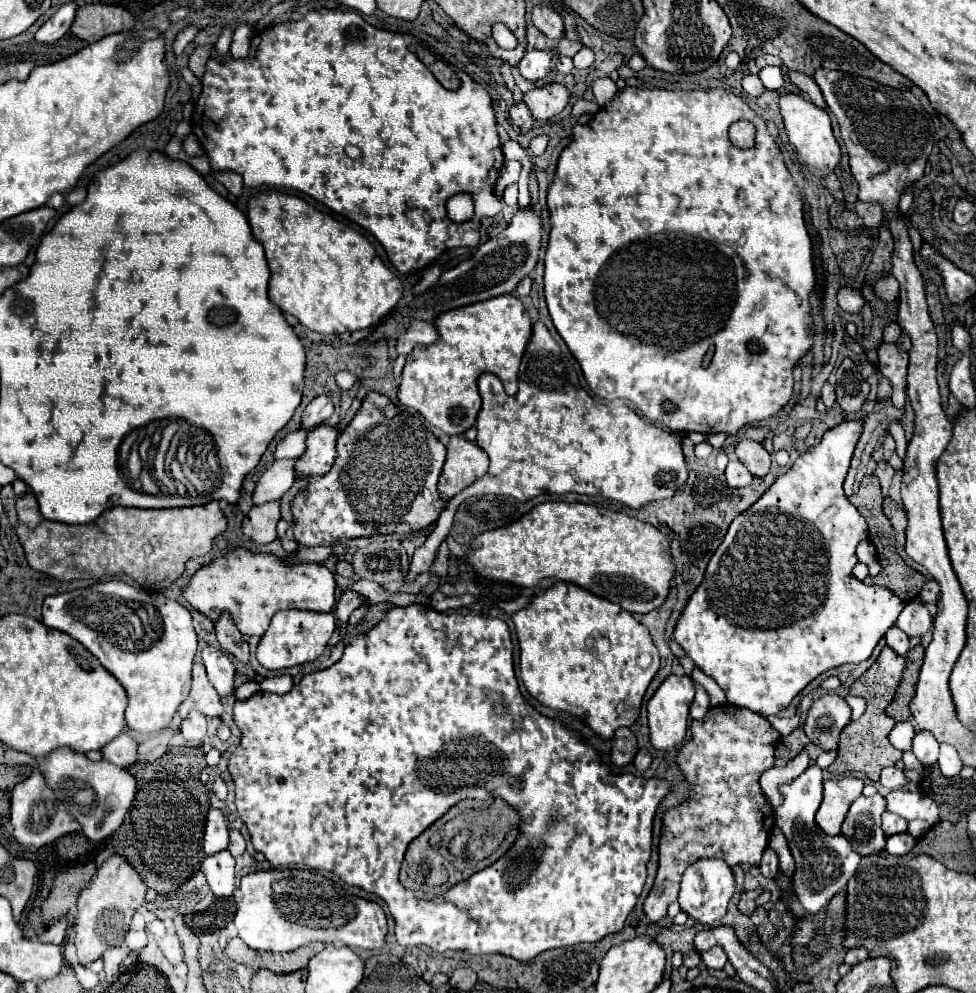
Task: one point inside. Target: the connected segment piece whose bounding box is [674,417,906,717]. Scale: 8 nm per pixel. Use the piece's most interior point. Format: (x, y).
(779, 605)

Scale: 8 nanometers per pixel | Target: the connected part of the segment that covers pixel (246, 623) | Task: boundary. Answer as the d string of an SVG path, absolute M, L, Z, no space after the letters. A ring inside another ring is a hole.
M238 547L202 565L182 589L182 597L212 623L216 623L222 613L228 613L242 635L262 637L276 611L332 611L336 603L336 581L332 571L320 563L284 563L274 553L252 553L246 547Z

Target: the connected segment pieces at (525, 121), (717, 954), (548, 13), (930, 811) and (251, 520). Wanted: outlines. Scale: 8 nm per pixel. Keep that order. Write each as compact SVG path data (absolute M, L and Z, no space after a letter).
M524 101L514 103L514 105L510 107L510 119L512 119L512 123L518 125L520 129L532 129L532 127L534 127L534 117L532 117L532 113L530 113L530 109L526 107Z
M712 947L712 949L708 949L708 951L702 953L702 961L710 969L724 969L724 963L728 959L726 959L726 953L724 953L722 947Z
M538 5L538 7L532 9L532 23L548 39L558 39L564 33L562 17L556 11L552 11L550 7L544 7L544 5Z
M890 791L886 795L886 803L888 803L888 811L904 817L906 821L924 819L930 825L938 823L936 803L918 791Z
M268 501L256 505L242 521L242 531L260 545L272 543L276 539L276 523L280 521L280 501Z

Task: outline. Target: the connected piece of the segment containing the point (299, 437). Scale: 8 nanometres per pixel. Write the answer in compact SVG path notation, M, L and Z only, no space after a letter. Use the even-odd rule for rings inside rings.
M294 429L290 431L276 447L274 457L282 459L282 457L300 457L306 451L306 437L308 437L308 429Z

